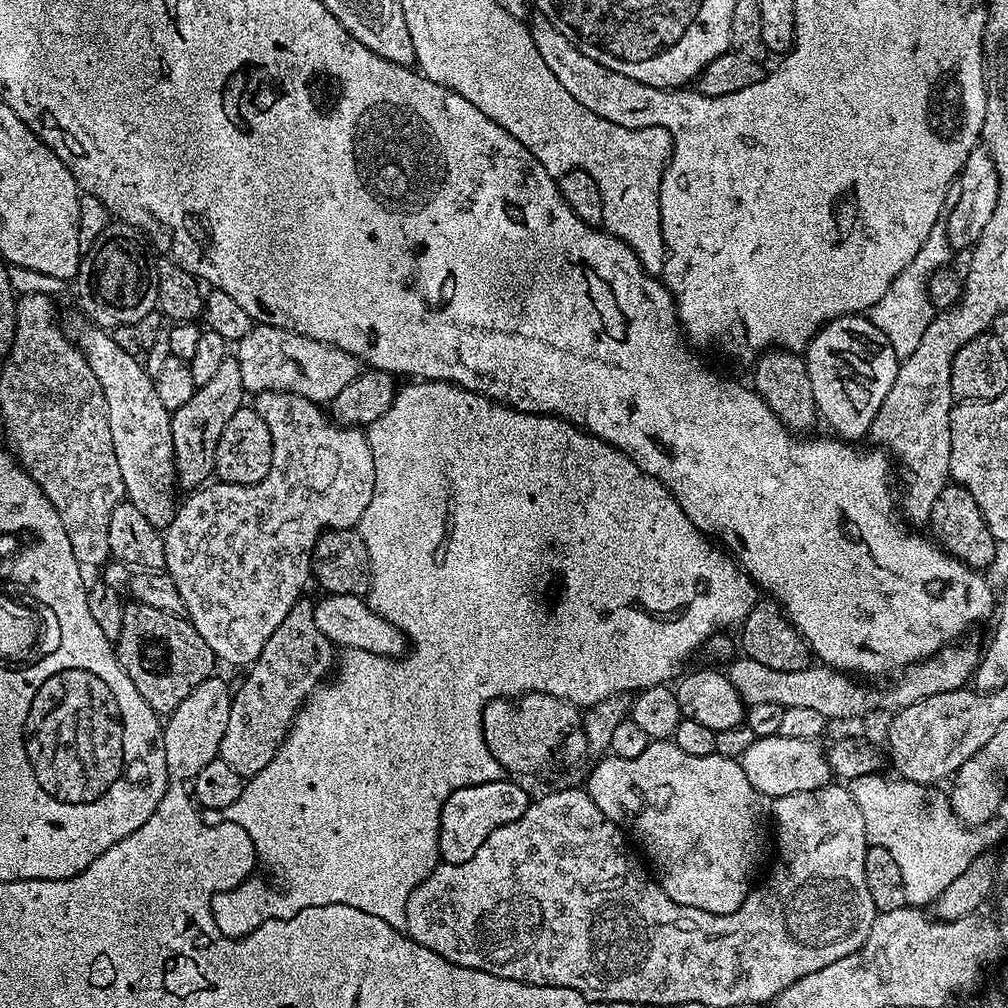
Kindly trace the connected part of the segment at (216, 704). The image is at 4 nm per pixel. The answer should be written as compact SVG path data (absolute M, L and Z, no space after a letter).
M213 674L207 680L203 680L194 690L190 690L190 694L186 694L186 698L182 698L182 702L167 717L164 729L164 746L166 748L166 758L169 762L175 761L176 756L188 756L192 752L192 756L196 762L203 761L206 753L204 748L212 748L218 750L222 746L222 734L226 734L226 721L230 719L230 706L232 705L232 692L228 684L224 680L219 680L219 675Z

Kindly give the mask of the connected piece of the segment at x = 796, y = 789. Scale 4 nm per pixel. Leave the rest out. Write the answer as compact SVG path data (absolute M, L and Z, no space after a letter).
M758 736L756 741L739 758L750 786L765 798L775 798L786 794L798 794L802 790L818 790L833 779L828 758L823 747L814 740L775 736Z

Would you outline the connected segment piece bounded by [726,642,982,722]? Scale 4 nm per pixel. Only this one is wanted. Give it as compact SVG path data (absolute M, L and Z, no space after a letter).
M949 643L935 654L915 664L907 665L902 672L904 677L885 692L863 688L862 685L852 681L855 679L851 675L827 666L809 666L802 670L783 672L770 670L770 666L762 666L762 662L739 658L740 660L733 659L727 665L729 668L726 668L726 675L734 690L738 690L738 694L744 699L745 705L774 702L785 709L790 706L803 706L810 710L818 710L818 714L822 714L828 722L848 720L851 716L864 716L867 712L874 711L876 707L899 710L930 694L942 694L965 687L976 670L982 652L979 647L976 649L972 644L956 643Z

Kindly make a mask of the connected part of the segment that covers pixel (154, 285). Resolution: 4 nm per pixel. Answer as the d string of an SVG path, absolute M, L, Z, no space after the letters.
M109 222L106 230L94 238L94 242L83 253L80 268L76 271L74 285L76 284L76 300L80 308L89 316L91 323L97 328L111 330L127 324L139 325L151 314L152 308L157 307L158 274L156 273L157 257L150 247L149 241L139 228L123 222Z

